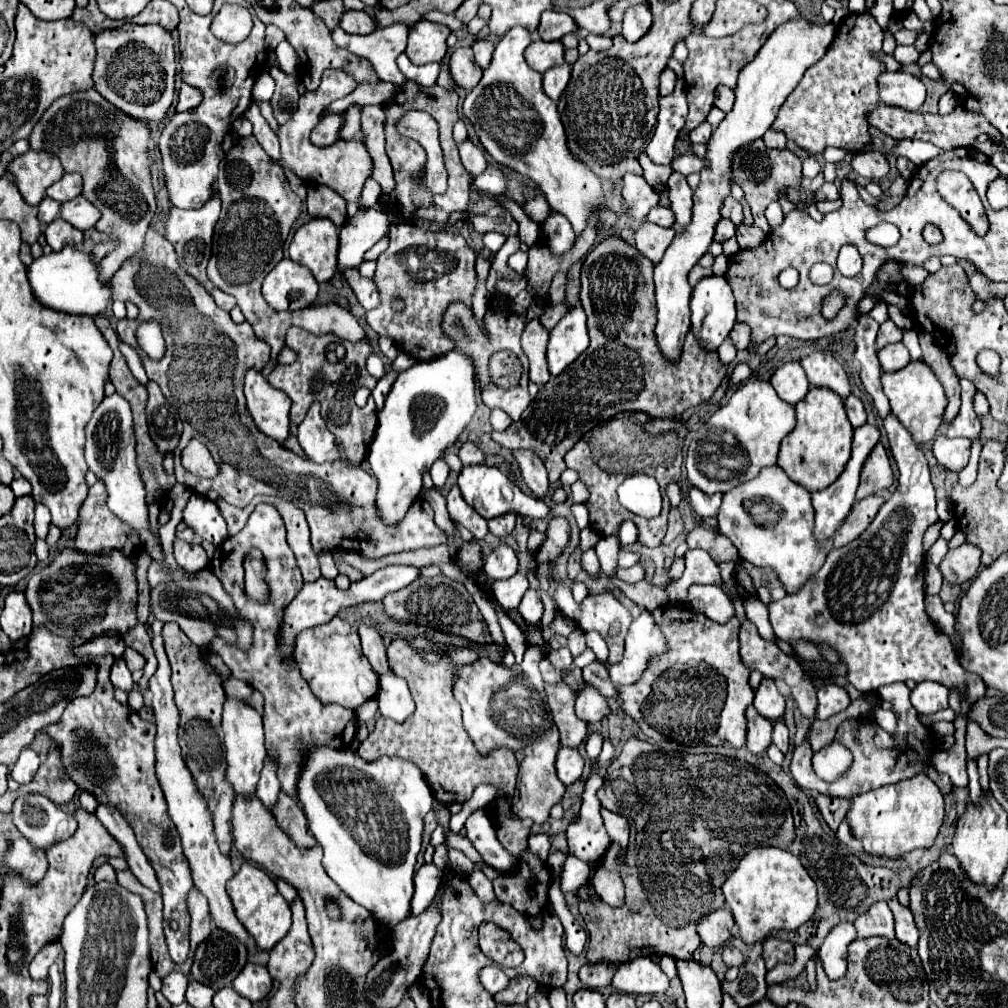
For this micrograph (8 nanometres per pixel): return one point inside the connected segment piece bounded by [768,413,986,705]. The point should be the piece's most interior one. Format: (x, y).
(867, 602)

